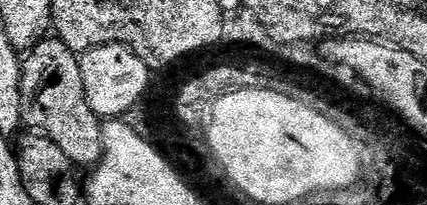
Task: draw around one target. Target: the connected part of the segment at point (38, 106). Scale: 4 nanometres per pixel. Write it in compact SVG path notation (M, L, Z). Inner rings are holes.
M46 36L24 55L21 63L21 87L23 88L22 123L30 131L40 132L55 140L59 148L78 168L96 167L101 160L103 122L87 104L87 92L83 88L83 72L78 51L73 50L56 36Z

